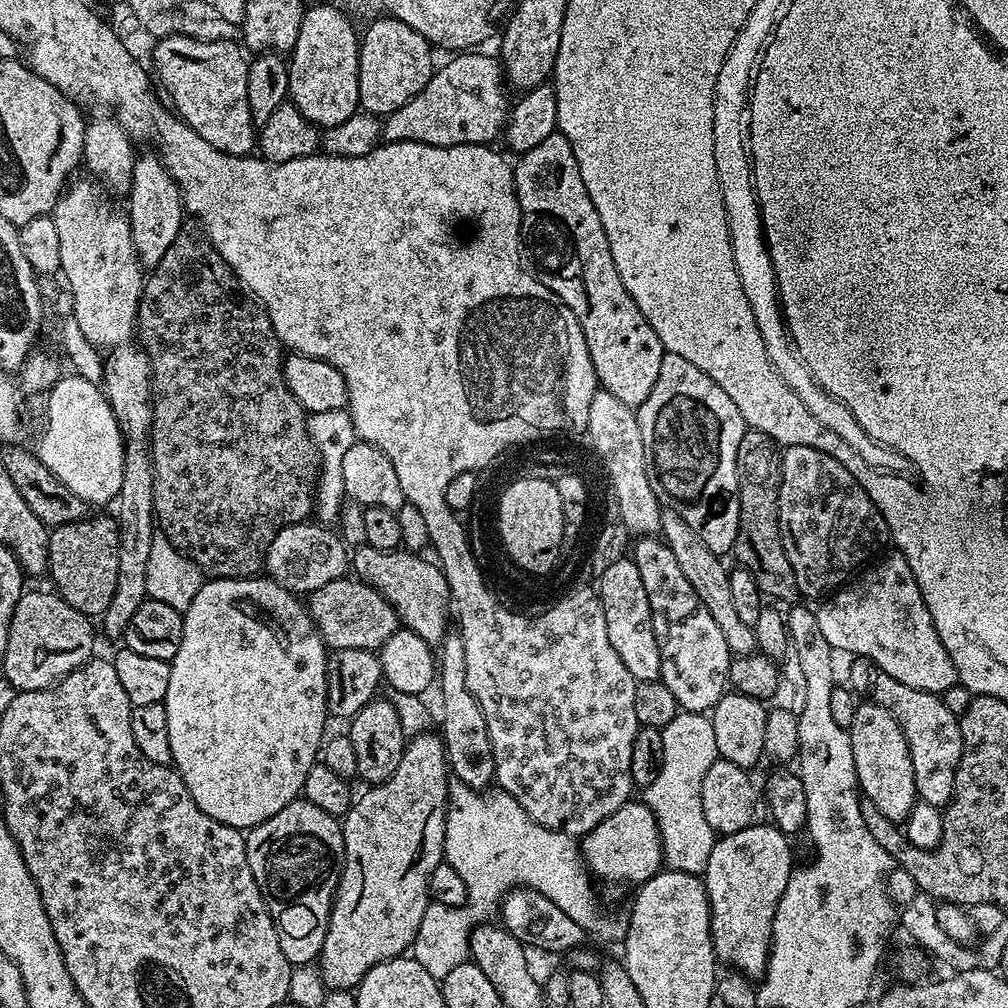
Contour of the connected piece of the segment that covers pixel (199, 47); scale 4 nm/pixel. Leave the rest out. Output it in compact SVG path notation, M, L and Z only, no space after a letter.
M161 36L155 44L151 67L154 72L156 67L159 87L168 91L167 99L174 105L176 115L191 126L198 138L206 138L210 146L231 156L249 155L258 144L258 125L252 121L250 101L246 98L246 74L250 60L245 49L231 40L199 40L189 36Z

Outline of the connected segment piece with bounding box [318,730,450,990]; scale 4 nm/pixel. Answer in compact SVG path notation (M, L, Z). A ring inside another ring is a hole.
M429 730L413 735L405 743L402 762L398 762L398 770L386 782L373 784L367 790L355 797L354 803L348 809L347 814L342 817L344 829L344 869L340 875L340 881L336 887L336 897L332 899L332 913L328 923L326 942L322 942L322 950L318 957L318 971L323 980L324 987L331 989L355 989L360 979L364 977L375 966L384 960L394 960L403 957L411 949L412 943L416 941L418 926L422 926L422 914L426 914L430 897L428 887L430 886L430 874L434 874L434 866L438 866L444 860L444 835L446 834L446 810L448 809L448 785L450 783L450 769L448 766L448 755L444 752L443 739L435 731Z

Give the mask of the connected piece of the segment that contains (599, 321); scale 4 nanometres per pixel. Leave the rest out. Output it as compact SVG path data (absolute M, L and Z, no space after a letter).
M559 132L546 138L541 145L534 146L515 161L513 176L519 200L522 240L530 256L532 251L536 259L535 267L541 282L572 311L574 318L578 318L599 387L614 394L618 402L626 402L626 406L633 410L639 408L646 398L650 398L654 382L658 382L658 370L665 350L650 322L646 322L642 310L638 310L634 298L630 298L626 286L622 286L622 278L618 278L618 266L614 266L614 258L610 254L610 242L606 242L602 218L598 218L598 210L594 210L594 202L590 201L569 140Z

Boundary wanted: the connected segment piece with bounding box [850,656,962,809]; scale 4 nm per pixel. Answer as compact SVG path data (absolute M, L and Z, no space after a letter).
M857 656L851 662L850 687L853 693L882 706L898 721L900 729L906 734L906 742L910 746L910 762L914 766L917 797L925 804L943 809L952 801L954 778L962 758L962 730L958 716L947 709L937 693L914 690L914 686L902 686L870 658Z

